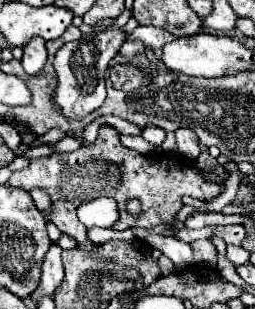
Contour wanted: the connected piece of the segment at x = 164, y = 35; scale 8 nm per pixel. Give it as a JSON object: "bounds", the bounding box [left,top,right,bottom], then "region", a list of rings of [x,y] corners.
{"bounds":[127,27,173,57],"region":[[[137,27],[127,41],[143,41],[147,49],[151,49],[157,57],[161,57],[161,45],[169,43],[173,39],[171,33],[167,33],[165,29],[157,29],[157,27]]]}

